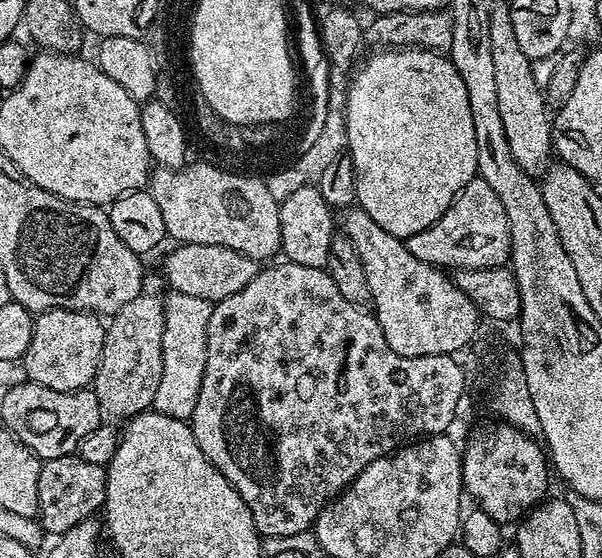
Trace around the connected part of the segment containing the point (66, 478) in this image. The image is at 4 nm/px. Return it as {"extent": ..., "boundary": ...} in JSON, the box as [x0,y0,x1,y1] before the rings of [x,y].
{"extent":[37,454,107,538],"boundary":[[[78,454],[42,461],[37,482],[38,521],[48,537],[58,538],[77,522],[92,519],[102,509],[107,489],[107,469],[87,462]]]}

